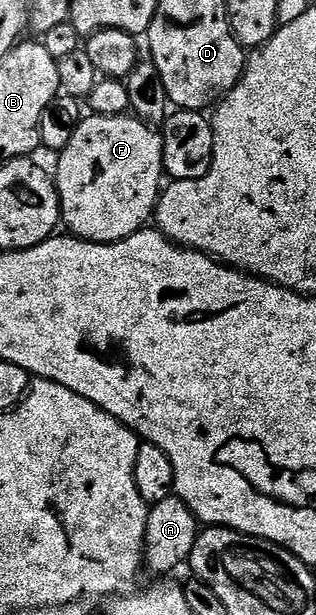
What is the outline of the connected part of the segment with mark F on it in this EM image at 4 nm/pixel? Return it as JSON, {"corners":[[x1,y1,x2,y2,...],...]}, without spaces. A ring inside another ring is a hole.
{"corners":[[133,115,115,117,83,116,76,127,68,147,57,154,58,202,62,208,61,224,67,225,69,232,84,241,99,241,107,245,122,241,138,232,153,218,158,207,158,198,164,188,162,168,162,134,155,126,146,125]]}

